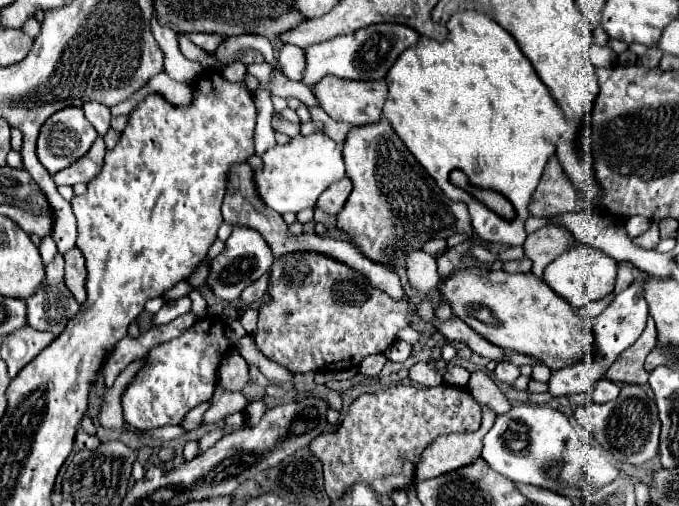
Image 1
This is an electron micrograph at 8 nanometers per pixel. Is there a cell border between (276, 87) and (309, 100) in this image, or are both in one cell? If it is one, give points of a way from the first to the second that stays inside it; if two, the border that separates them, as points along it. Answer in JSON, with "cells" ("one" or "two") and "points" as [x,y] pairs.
{"cells":"one","points":[[307,98]]}

